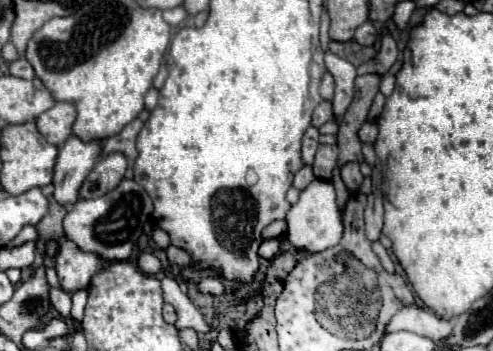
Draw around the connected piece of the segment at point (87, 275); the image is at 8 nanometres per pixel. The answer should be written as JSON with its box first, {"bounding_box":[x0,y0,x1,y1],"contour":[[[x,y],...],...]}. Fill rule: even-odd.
{"bounding_box":[56,239,104,293],"contour":[[[62,239],[60,251],[56,257],[56,273],[60,279],[60,287],[66,293],[76,293],[90,285],[94,273],[102,269],[104,261],[98,255],[80,251],[72,241]]]}

